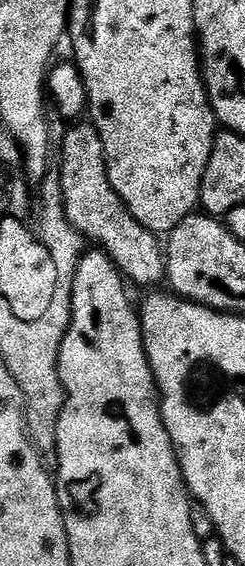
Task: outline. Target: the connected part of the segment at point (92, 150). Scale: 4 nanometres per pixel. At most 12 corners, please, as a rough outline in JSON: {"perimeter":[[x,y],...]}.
{"perimeter":[[92,123],[62,137],[70,226],[127,282],[161,286],[159,238],[130,214]]}

